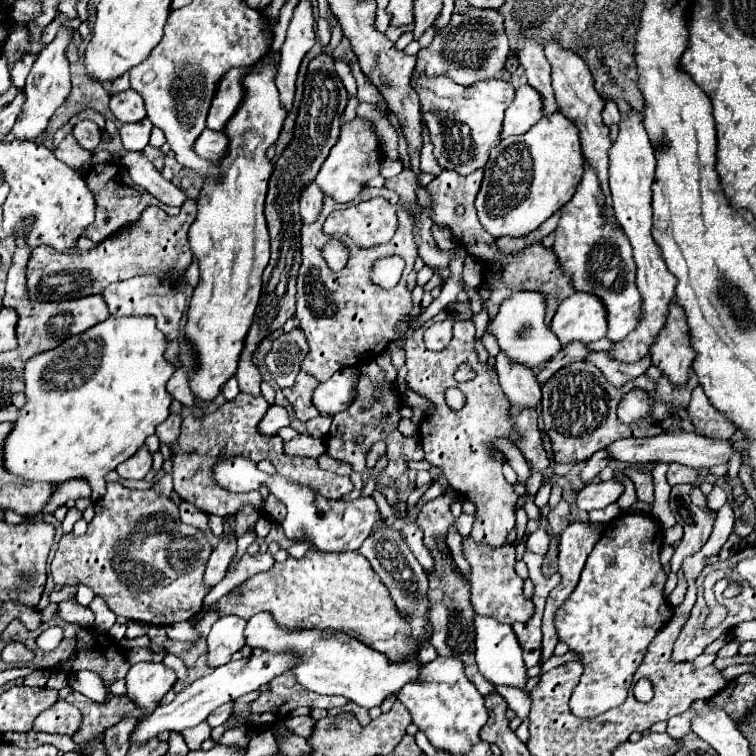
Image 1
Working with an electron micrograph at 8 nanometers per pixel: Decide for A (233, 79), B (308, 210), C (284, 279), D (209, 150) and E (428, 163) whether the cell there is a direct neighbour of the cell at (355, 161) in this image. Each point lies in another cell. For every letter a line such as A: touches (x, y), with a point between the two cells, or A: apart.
A: apart
B: touches (319, 188)
C: touches (329, 152)
D: apart
E: apart

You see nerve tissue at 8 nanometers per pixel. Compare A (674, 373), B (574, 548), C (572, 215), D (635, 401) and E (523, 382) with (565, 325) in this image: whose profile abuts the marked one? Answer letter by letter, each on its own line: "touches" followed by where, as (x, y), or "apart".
A: apart
B: apart
C: touches (601, 303)
D: apart
E: apart

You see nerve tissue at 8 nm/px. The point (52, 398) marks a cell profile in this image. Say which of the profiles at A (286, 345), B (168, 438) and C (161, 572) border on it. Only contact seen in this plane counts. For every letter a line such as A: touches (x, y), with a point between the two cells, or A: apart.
A: apart
B: touches (160, 422)
C: touches (102, 495)

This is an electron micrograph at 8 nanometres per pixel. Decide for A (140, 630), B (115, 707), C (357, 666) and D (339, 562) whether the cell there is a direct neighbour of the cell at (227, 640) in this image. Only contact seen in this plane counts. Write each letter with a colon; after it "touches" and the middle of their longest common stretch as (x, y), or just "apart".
A: apart
B: apart
C: touches (243, 632)
D: touches (233, 614)

